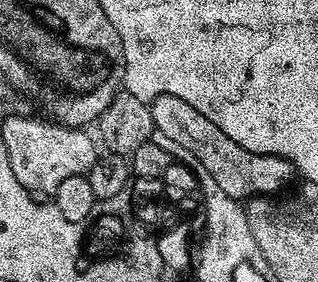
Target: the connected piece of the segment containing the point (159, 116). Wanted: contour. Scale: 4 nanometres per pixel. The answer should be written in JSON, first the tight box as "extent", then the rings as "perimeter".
{"extent":[150,94,294,200],"perimeter":[[[163,94],[151,99],[150,105],[155,133],[167,136],[182,148],[186,148],[192,162],[198,164],[201,171],[214,176],[226,195],[239,200],[249,200],[256,195],[276,196],[292,186],[290,184],[292,178],[294,179],[294,167],[290,160],[277,154],[259,154],[242,148],[242,144],[238,144],[232,135],[222,132],[222,128],[214,120],[206,120],[206,116],[202,116],[198,108],[186,104],[186,100]]]}

